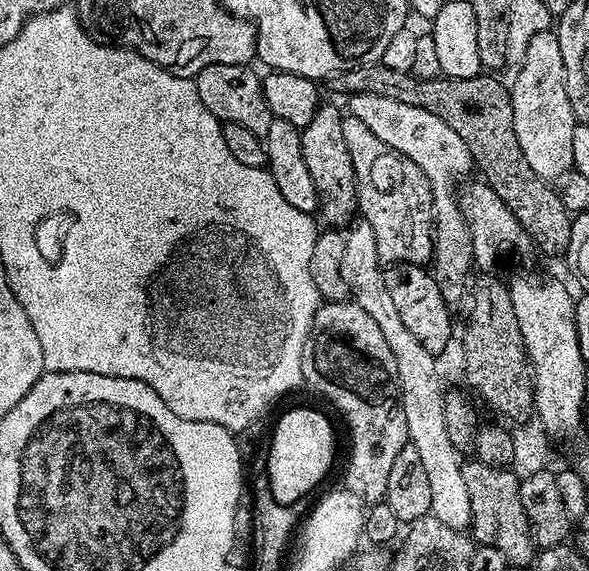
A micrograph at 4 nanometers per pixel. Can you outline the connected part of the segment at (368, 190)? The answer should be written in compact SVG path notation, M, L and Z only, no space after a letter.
M350 114L344 116L342 135L346 137L346 150L350 150L354 162L356 206L359 215L370 222L370 230L374 230L381 265L427 265L432 259L433 238L432 191L426 174Z

